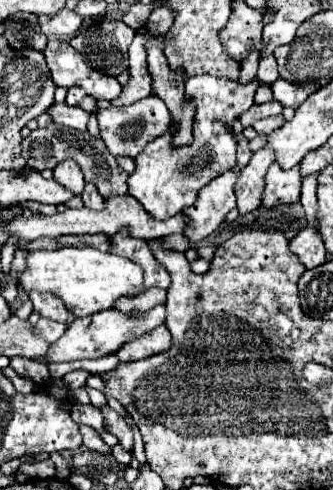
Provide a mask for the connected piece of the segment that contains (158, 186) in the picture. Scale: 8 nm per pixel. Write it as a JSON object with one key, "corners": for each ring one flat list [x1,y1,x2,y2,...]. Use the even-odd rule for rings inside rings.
{"corners":[[211,75,189,77,185,83,185,93,195,101,193,143,173,145,173,129,147,143,141,155,135,157,135,171,127,181,129,195,133,195,155,219,167,219,183,211,185,207,191,207,201,187,205,187,209,181,223,175,237,163,233,123,255,103,255,93,261,85,263,83,259,79,243,85,239,81,217,79]]}

